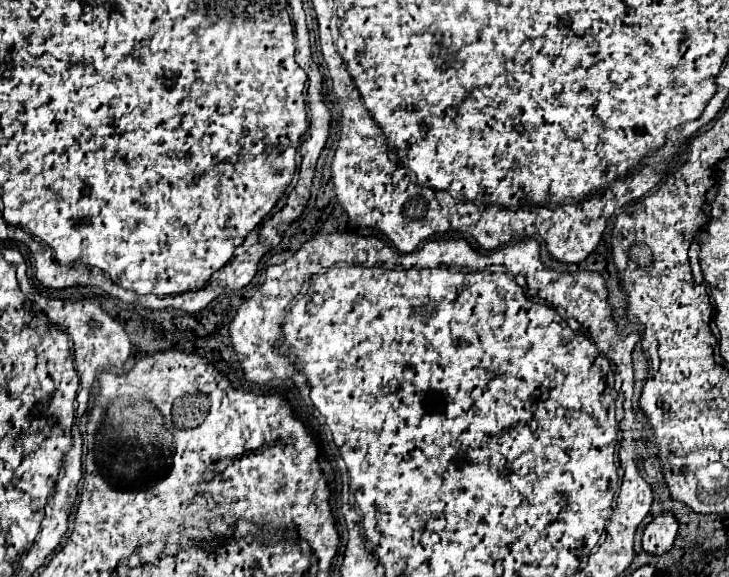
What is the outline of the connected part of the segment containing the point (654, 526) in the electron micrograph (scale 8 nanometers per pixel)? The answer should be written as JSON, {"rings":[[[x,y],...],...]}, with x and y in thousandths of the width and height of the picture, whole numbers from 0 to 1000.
{"rings":[[[923,887],[898,894],[882,919],[882,950],[893,960],[909,960],[923,946],[931,905]]]}

